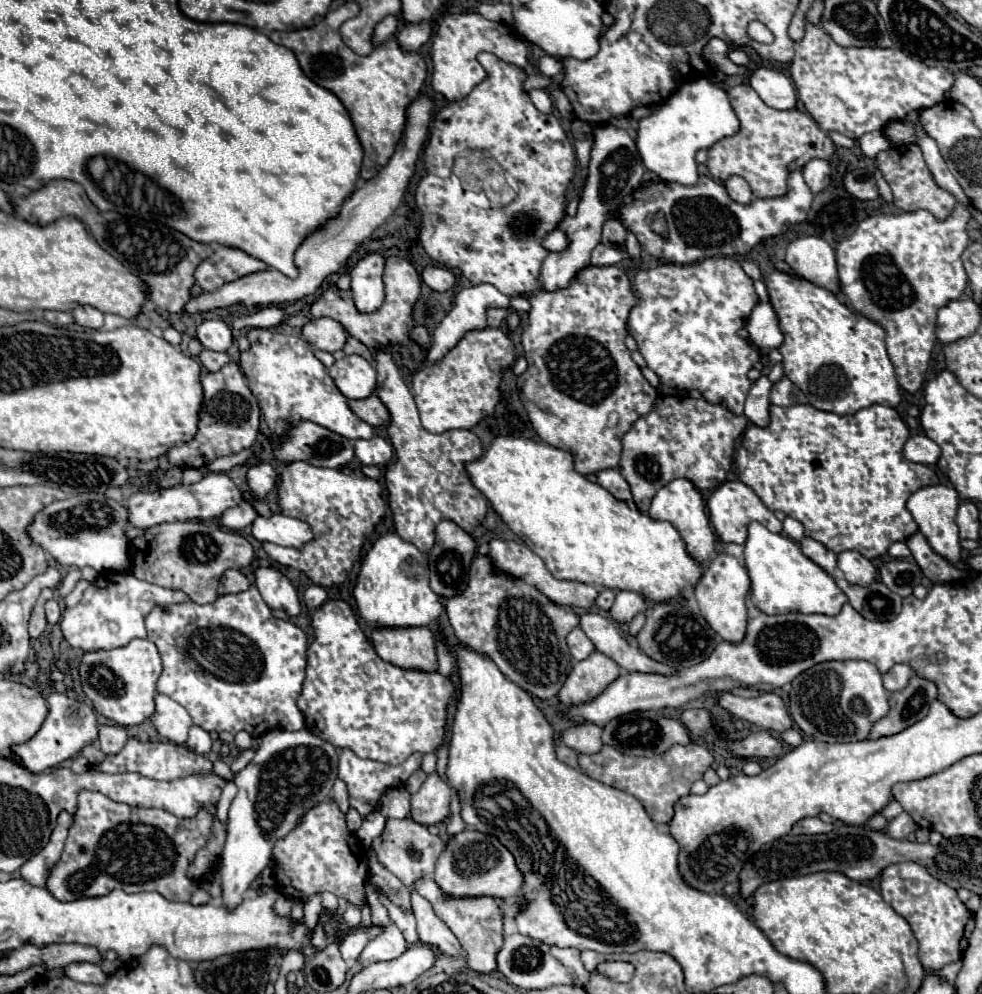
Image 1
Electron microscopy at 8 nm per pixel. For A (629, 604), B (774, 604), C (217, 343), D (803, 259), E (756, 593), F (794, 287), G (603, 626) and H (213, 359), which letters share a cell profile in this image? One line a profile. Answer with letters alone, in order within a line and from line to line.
A
B E
C
D
F
G
H

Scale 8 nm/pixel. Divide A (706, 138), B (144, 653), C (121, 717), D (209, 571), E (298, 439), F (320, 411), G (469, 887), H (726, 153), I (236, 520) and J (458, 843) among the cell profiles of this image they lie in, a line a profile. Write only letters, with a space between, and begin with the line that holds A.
A
B C
D
E
F
G J
H
I

